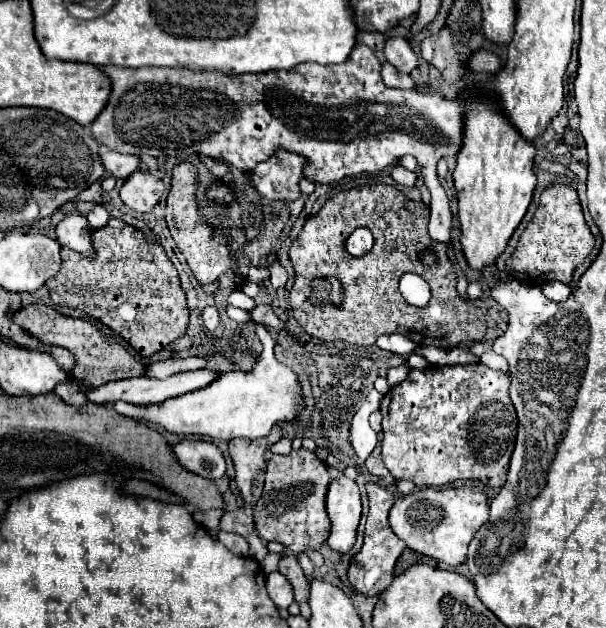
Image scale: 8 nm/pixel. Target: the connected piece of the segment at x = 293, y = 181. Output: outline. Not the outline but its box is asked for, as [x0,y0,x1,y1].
[250,153,302,201]

